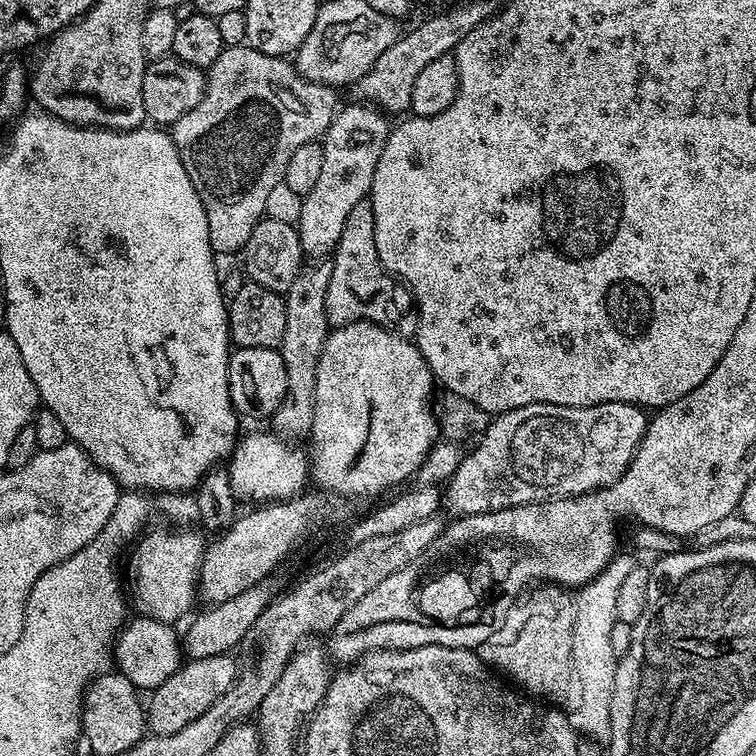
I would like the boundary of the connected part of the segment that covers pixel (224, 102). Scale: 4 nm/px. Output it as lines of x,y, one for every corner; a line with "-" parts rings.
246,42
239,43
229,43
224,51
220,53
220,57
213,62
211,68
207,69
206,91
203,98
198,102
198,106
194,106
194,110
182,114
182,118
178,118
178,122
171,125
170,128
172,141
178,150
178,158
182,158
182,166
186,170
186,174
190,174
190,182
194,182
194,190
198,190
198,198
202,198
202,206
206,210
210,246
213,253
216,254
221,254
220,252
239,253
244,249
250,234
254,234
254,226
258,221
265,219
264,207
270,190
275,185
284,182
286,162
290,162
290,154
294,154
294,150
298,150
298,146
319,141
332,125
332,118
338,111
338,103
336,104
337,89
335,87
310,82
305,76
300,75
295,67
283,56
262,54
258,50
251,48

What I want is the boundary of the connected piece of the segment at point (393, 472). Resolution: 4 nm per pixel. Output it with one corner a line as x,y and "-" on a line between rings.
359,320
353,324
336,326
331,329
322,346
322,354
318,358
318,374
314,378
314,418
310,441
310,480
316,483
325,493
353,498
352,496
380,496
399,489
403,480
415,477
428,459
428,451
438,440
437,417
434,415
434,396
432,400
432,388
434,389
434,377
430,366
426,366
426,358
416,349
415,343
396,332
391,332
391,327
383,324
372,324
369,320

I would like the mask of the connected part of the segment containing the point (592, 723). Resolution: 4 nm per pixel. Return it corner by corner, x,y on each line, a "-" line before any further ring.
617,554
589,584
574,596
574,626
572,627
572,671
575,683
580,683
580,708
570,712
572,727
581,737
597,742
612,739
610,730
610,706
614,694
614,674
618,658
610,643
610,630
617,622
617,597
622,582
637,561
632,556

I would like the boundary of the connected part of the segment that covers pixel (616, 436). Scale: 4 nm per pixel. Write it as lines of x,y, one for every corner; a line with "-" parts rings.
606,402
605,404
595,404
585,408
575,408
574,406
558,406
557,404
531,404
515,408
509,412
501,412
489,423
483,435
475,441
476,449
472,453
465,455
461,459
458,470
453,474
452,479
447,481
442,492
442,504
445,509
449,508
453,517
473,516
474,514
486,514
487,512
497,512
503,508
513,508
523,504
536,504
540,500
554,500
558,496
581,496
587,492
593,492
599,488
604,488
608,484
615,482
623,472
630,466
630,462
636,453
636,447
642,442
644,432
648,429
650,416
639,404
623,404
622,402

